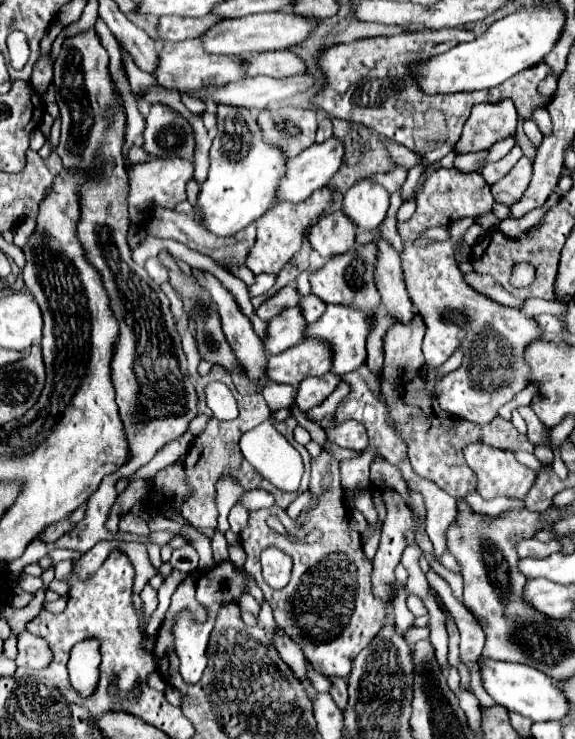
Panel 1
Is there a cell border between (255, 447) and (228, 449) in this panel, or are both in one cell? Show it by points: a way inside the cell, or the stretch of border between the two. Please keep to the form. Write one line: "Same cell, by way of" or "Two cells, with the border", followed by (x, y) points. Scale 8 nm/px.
Two cells, with the border (267, 422), (260, 423), (252, 430), (246, 431), (239, 442), (244, 459), (250, 465), (253, 465), (256, 471), (260, 472), (260, 475)

